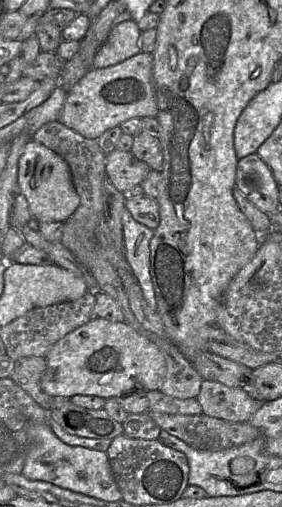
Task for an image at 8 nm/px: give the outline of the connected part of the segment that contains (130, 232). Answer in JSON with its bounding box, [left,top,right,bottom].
[122,208,156,311]

